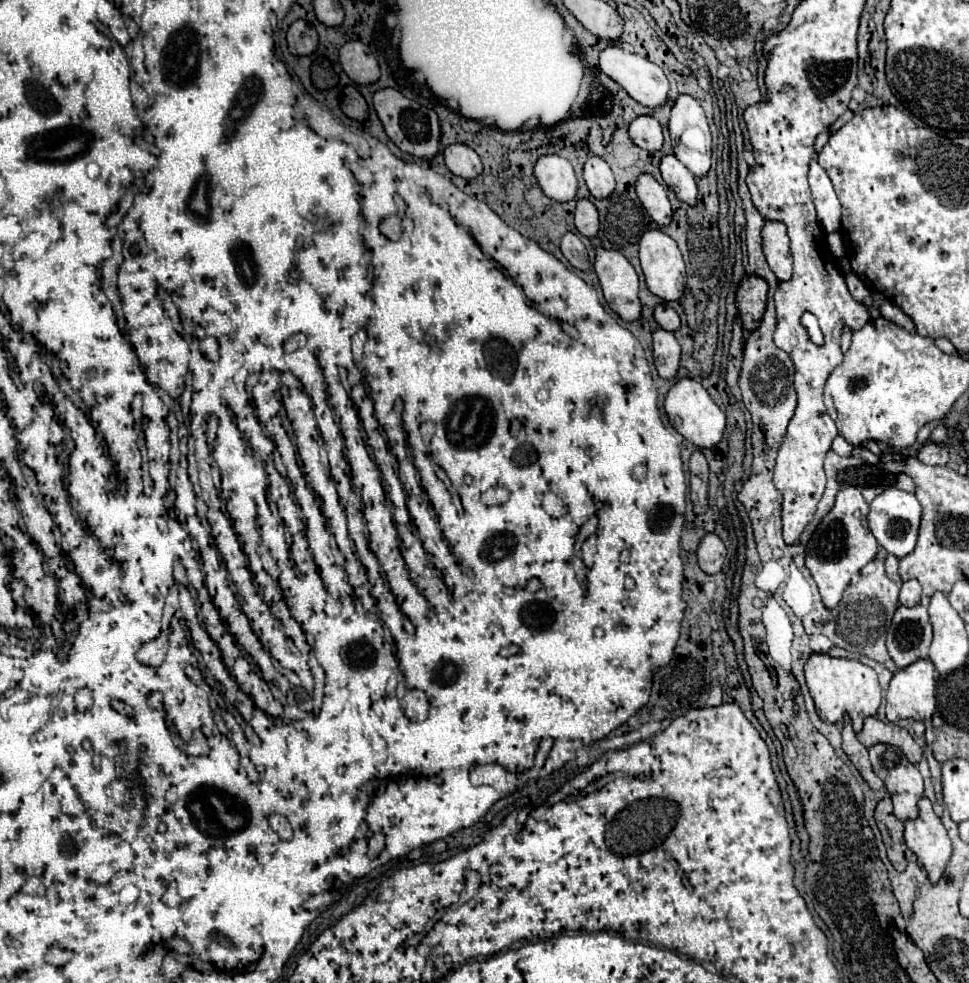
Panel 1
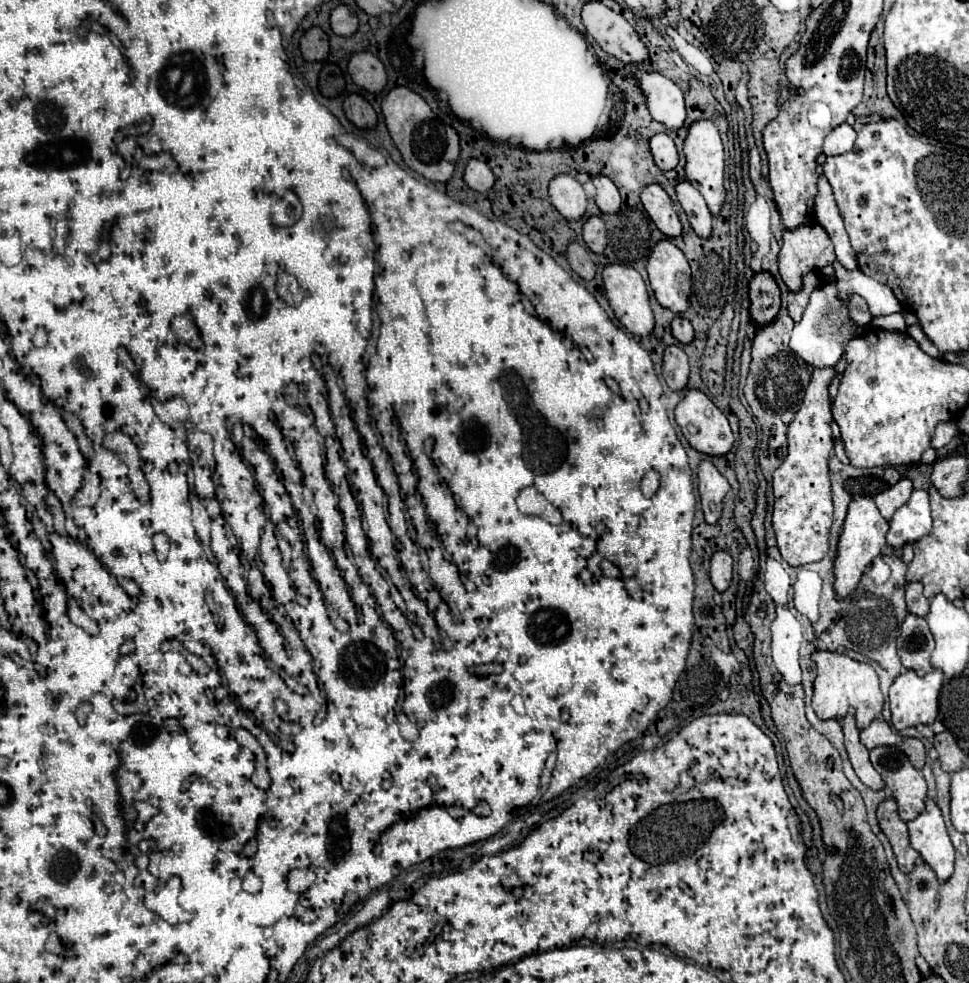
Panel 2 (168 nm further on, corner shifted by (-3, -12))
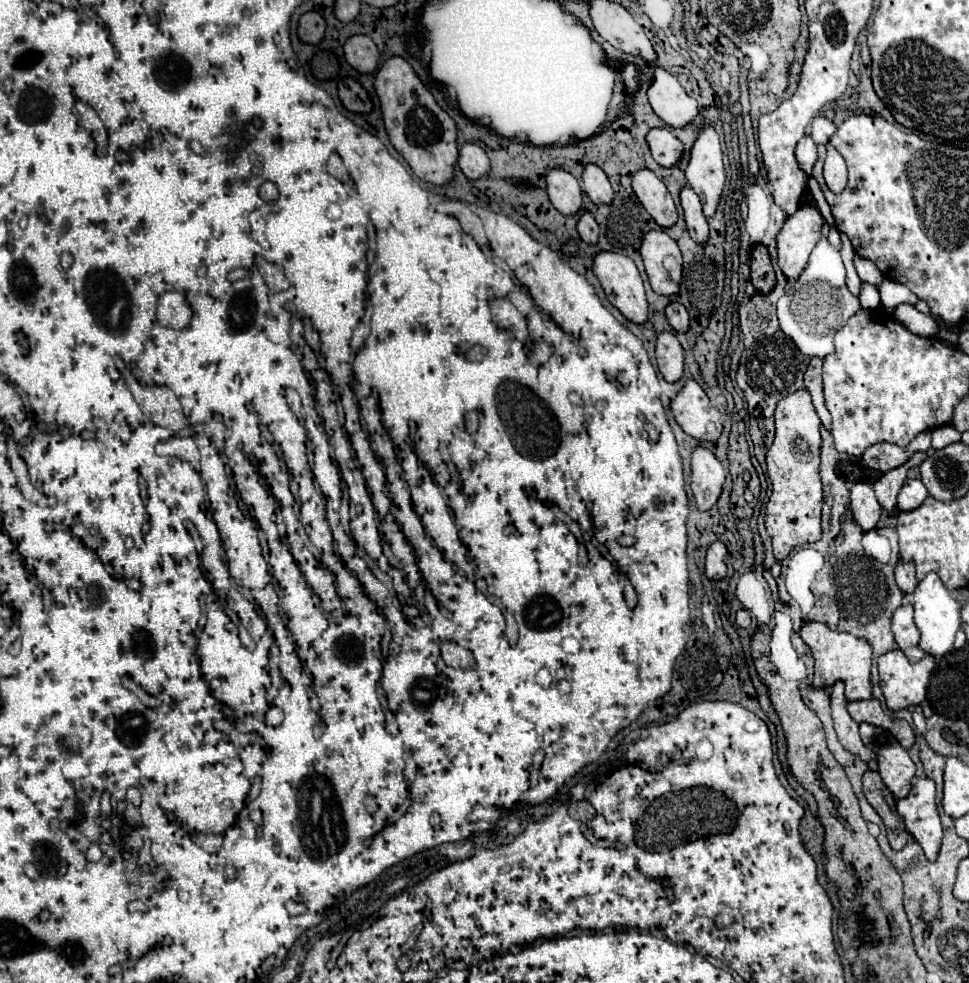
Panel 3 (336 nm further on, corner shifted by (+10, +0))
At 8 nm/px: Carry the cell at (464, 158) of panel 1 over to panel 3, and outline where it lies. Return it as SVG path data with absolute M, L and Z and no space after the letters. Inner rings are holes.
M464 144L458 152L458 166L466 178L478 180L490 170L486 152L478 144Z

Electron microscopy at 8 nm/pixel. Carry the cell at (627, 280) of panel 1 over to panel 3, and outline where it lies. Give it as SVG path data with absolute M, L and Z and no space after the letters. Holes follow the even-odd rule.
M600 252L594 258L594 274L600 280L604 294L630 322L644 324L648 318L648 302L644 284L636 264L616 252Z

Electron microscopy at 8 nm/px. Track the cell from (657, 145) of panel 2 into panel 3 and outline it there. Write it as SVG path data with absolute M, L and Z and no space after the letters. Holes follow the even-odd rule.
M652 128L646 134L646 142L648 142L648 148L652 152L652 158L660 166L672 168L678 164L684 146L676 136L672 136L672 132L668 128Z

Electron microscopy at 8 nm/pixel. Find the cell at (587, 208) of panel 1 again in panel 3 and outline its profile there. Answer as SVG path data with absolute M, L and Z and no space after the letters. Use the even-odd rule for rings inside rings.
M584 212L578 220L578 234L586 244L594 244L598 240L598 224L594 222L594 216L590 212Z

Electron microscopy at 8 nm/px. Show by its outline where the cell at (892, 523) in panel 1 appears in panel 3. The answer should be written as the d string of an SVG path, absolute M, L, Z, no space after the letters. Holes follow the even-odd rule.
M908 480L908 482L904 482L904 486L898 494L896 506L900 512L910 512L910 510L916 510L924 502L926 496L928 496L928 490L920 480Z

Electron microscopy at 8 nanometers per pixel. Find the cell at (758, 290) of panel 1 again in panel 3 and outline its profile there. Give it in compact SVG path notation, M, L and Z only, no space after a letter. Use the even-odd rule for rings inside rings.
M758 244L752 252L752 260L750 260L750 282L754 284L754 288L760 294L770 294L774 284L776 284L776 276L772 270L772 262L768 256L768 250Z

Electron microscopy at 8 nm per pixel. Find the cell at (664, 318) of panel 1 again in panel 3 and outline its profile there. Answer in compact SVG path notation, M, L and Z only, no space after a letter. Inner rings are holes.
M672 302L666 306L666 318L668 324L676 330L676 332L686 332L688 330L688 312L682 304Z

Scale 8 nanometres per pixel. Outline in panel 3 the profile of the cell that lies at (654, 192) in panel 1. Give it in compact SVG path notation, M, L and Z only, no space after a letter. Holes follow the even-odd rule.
M638 170L632 178L632 188L640 204L646 208L646 212L654 218L658 226L670 228L676 222L678 212L674 200L666 190L664 182L658 180L652 170Z

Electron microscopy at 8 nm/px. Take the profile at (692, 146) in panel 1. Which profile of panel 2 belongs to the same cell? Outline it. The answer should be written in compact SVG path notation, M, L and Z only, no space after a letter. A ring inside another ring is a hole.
M701 120L701 122L693 122L689 128L689 134L685 138L685 156L687 156L687 180L703 194L703 198L707 200L707 206L711 210L713 216L719 216L721 206L725 204L725 152L723 152L723 144L721 144L721 136L719 130L715 128L713 122L709 120Z

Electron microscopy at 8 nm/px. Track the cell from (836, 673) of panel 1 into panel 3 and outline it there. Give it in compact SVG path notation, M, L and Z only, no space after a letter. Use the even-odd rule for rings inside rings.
M806 622L800 630L800 638L810 646L814 656L814 688L830 688L838 680L846 684L846 700L868 700L872 698L870 690L870 662L872 662L872 648L866 640L856 638L846 632L830 630L826 624L820 622Z

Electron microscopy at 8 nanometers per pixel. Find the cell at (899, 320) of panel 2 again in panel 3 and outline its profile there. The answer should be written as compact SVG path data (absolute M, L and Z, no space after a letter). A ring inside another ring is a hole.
M888 278L880 284L880 308L884 312L892 314L898 304L914 304L914 302L916 298L904 284L888 280Z

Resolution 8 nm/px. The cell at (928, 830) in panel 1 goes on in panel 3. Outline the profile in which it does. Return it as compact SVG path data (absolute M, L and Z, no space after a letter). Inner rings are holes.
M914 776L910 794L896 802L898 814L902 816L906 830L922 846L930 862L938 858L940 842L942 842L942 824L936 810L934 792L936 792L936 786L930 778Z

